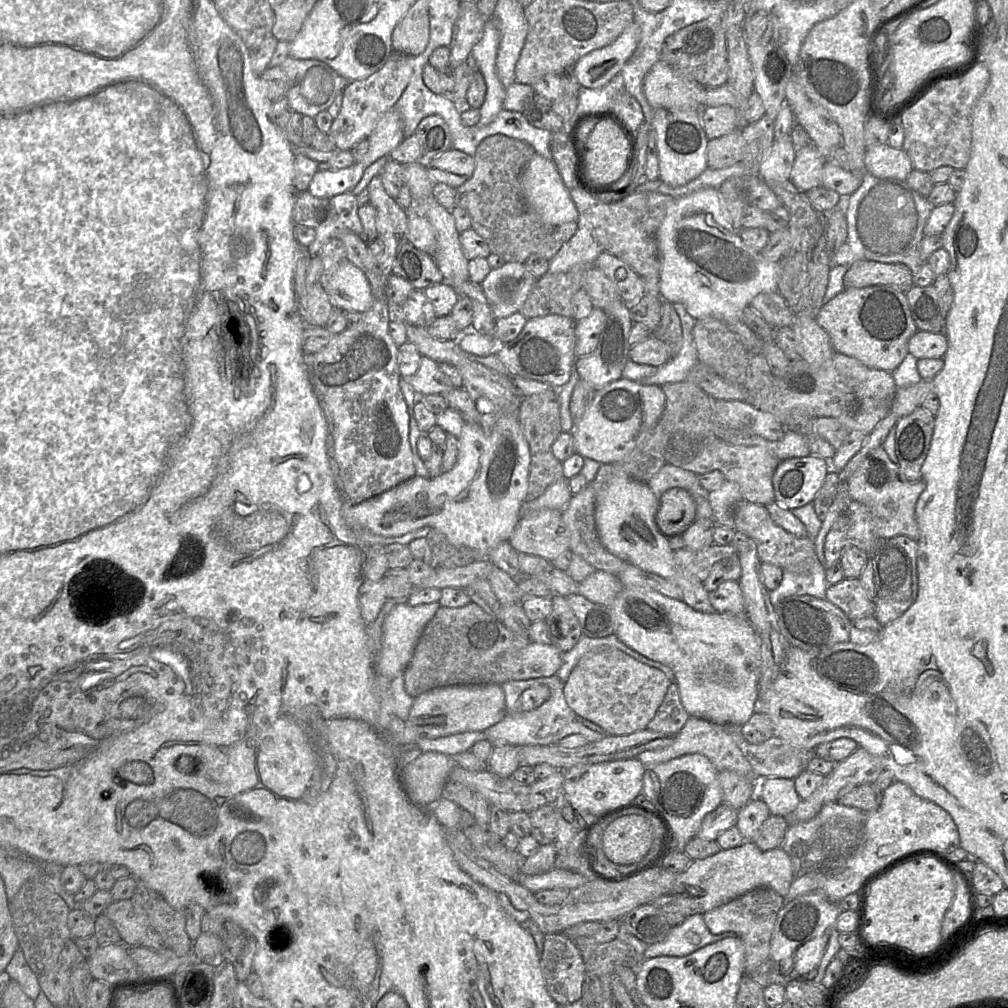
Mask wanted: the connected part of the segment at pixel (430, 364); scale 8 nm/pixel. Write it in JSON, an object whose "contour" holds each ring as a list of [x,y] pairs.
{"contour":[[[426,356],[421,357],[417,372],[404,379],[417,395],[444,394],[455,388],[451,380],[439,368],[439,363]]]}

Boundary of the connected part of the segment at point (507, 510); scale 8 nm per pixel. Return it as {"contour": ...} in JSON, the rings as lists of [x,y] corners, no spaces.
{"contour":[[[513,416],[499,418],[492,429],[466,422],[457,439],[458,459],[450,471],[433,478],[414,476],[361,503],[347,504],[343,509],[346,521],[354,527],[385,537],[401,536],[421,527],[429,527],[445,535],[453,546],[471,550],[476,554],[476,559],[488,559],[488,554],[498,543],[509,540],[521,519],[528,489],[529,444],[519,420]]]}

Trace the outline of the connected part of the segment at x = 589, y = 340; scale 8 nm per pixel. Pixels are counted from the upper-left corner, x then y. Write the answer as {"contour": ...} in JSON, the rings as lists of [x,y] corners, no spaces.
{"contour":[[[594,308],[588,317],[576,321],[575,353],[577,357],[595,350],[605,324],[606,314],[602,308]]]}

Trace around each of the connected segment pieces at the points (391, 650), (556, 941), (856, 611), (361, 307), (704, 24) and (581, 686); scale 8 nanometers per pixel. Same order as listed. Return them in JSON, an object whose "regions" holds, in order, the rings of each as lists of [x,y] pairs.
{"regions":[[[[401,602],[394,606],[384,621],[381,648],[375,659],[375,671],[380,679],[391,681],[404,674],[419,637],[439,607],[439,602],[417,606],[410,606],[406,602]]],[[[547,933],[541,952],[546,988],[558,1005],[578,1001],[583,993],[585,965],[574,941],[564,933]]],[[[844,578],[837,584],[828,585],[826,599],[841,609],[850,621],[874,616],[874,599],[867,596],[859,578]]],[[[343,260],[330,276],[322,272],[320,281],[334,308],[363,313],[372,306],[373,293],[367,275],[348,260]]],[[[709,17],[692,23],[668,36],[660,59],[681,77],[690,78],[703,86],[721,86],[729,78],[726,36],[720,17]]],[[[618,649],[586,653],[564,684],[564,697],[575,714],[609,735],[627,735],[647,728],[662,703],[671,680],[659,669],[648,666]]]]}

